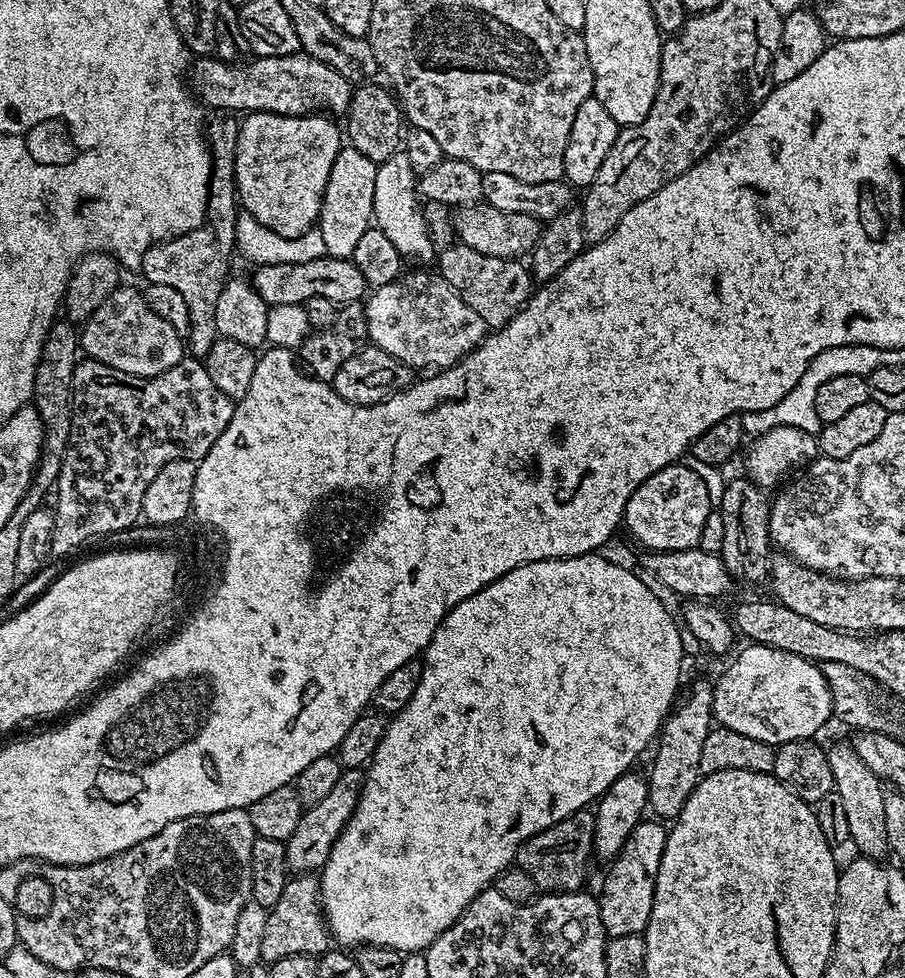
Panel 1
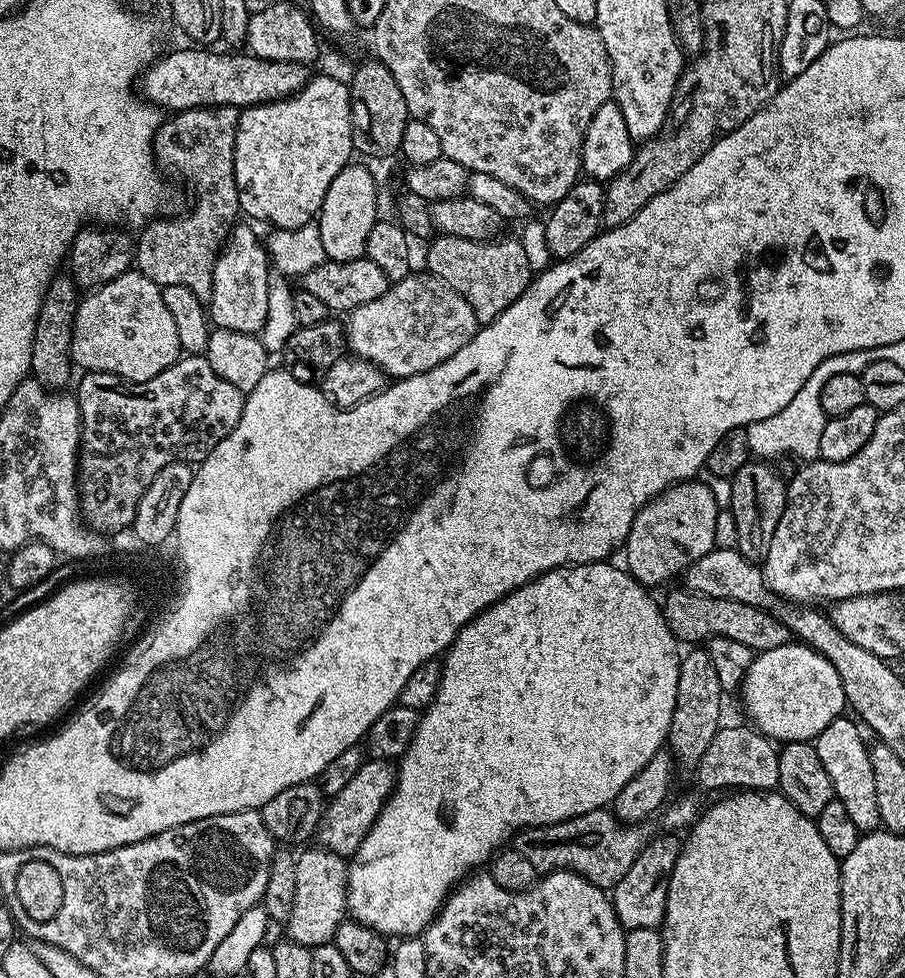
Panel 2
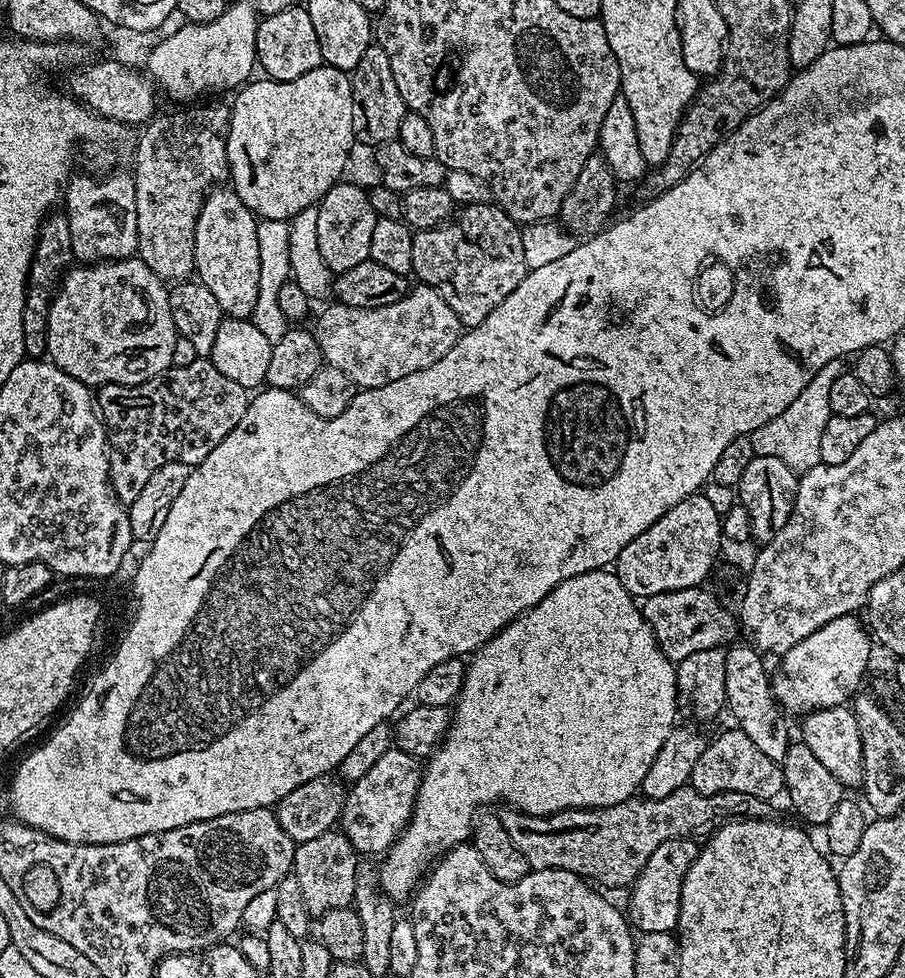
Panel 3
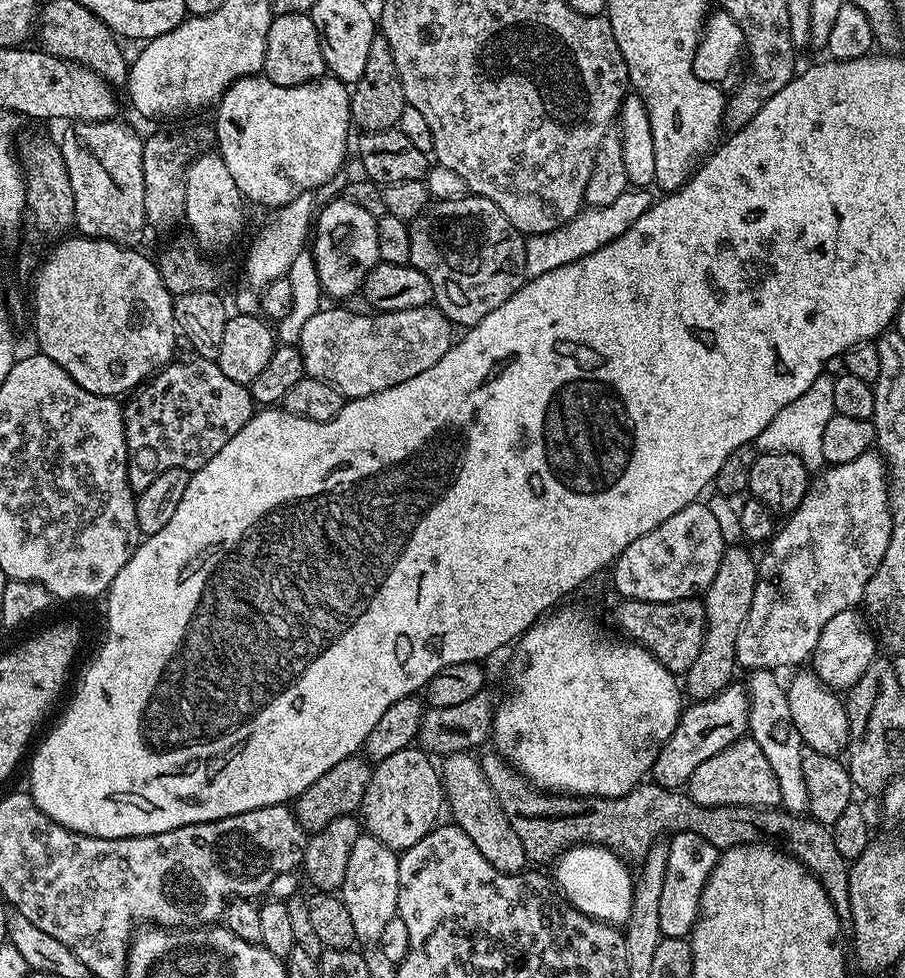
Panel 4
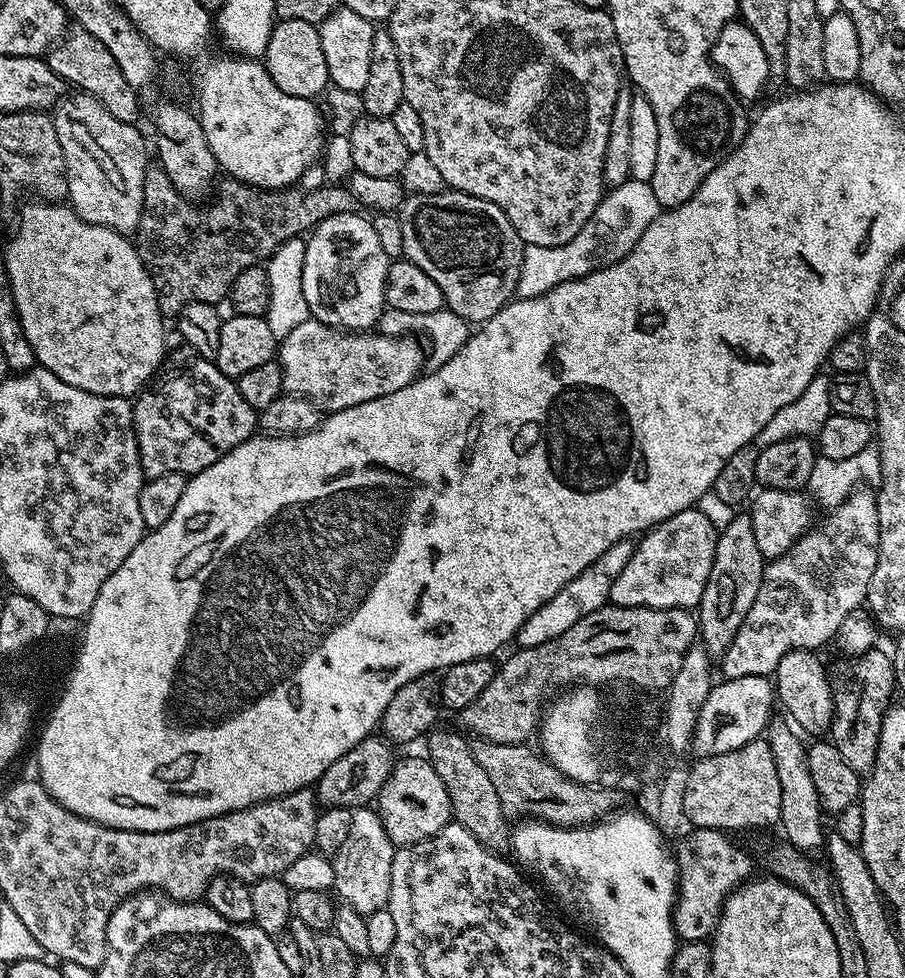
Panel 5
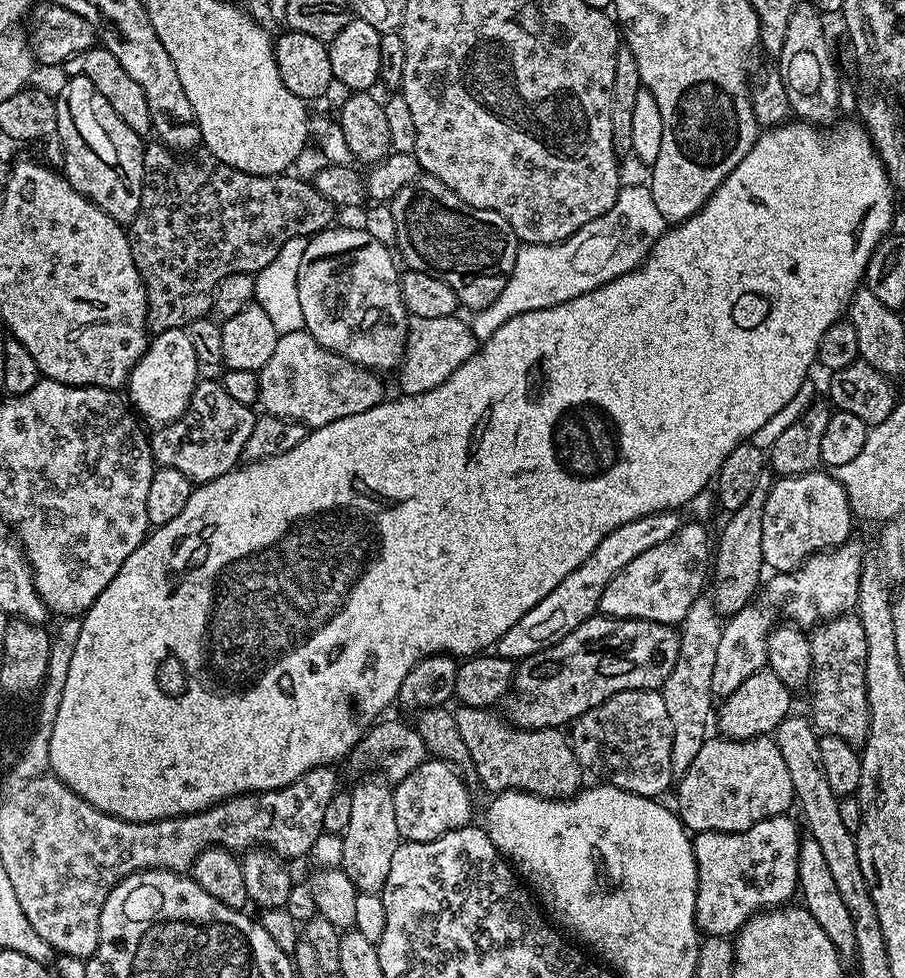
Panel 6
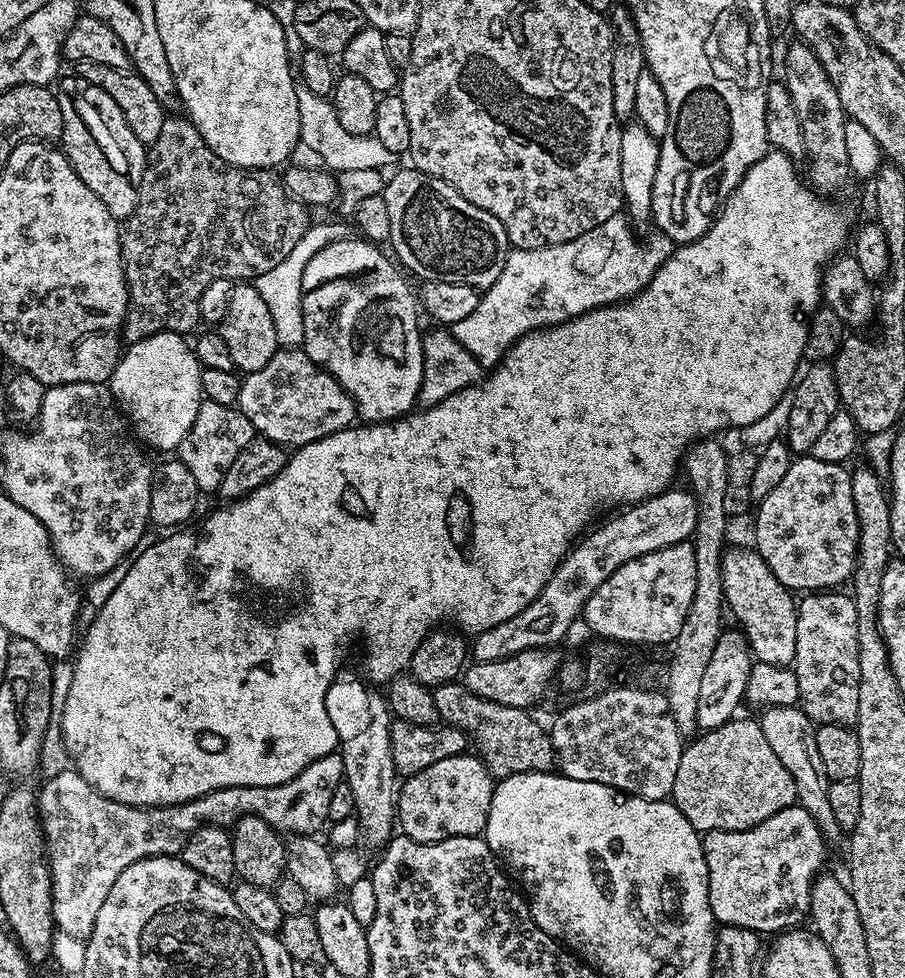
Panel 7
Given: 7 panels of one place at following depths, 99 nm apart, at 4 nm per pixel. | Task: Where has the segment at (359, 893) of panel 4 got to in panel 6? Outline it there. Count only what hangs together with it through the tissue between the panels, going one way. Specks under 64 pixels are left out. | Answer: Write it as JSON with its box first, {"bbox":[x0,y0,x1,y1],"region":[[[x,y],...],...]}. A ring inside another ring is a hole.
{"bbox":[341,776,402,893],"region":[[[380,776],[366,778],[350,790],[350,819],[348,827],[342,833],[341,868],[360,893],[379,893],[384,888],[386,877],[390,874],[391,858],[394,858],[394,853],[402,842],[395,821],[393,794],[391,783]]]}

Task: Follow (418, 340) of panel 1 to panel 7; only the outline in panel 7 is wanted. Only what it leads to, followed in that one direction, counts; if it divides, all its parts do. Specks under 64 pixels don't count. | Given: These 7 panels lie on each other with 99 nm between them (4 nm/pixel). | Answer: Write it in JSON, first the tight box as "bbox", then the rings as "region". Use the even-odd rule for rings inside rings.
{"bbox":[236,348,358,446],"region":[[[280,348],[266,366],[247,373],[240,383],[236,406],[240,412],[246,414],[246,418],[261,437],[283,446],[299,446],[314,442],[318,438],[326,438],[338,430],[353,427],[358,416],[351,394],[300,348]]]}

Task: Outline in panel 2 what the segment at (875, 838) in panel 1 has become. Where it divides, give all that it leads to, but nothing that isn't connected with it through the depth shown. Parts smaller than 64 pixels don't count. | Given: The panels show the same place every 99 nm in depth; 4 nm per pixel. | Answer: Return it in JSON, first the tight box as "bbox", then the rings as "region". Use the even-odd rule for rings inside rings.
{"bbox":[814,715,881,834],"region":[[[847,715],[839,716],[834,722],[822,730],[814,741],[818,758],[822,758],[822,766],[826,766],[826,774],[830,774],[832,795],[846,806],[846,810],[853,819],[861,834],[875,832],[881,827],[878,814],[878,793],[874,786],[874,766],[869,745],[864,745],[865,733],[855,719],[848,720]]]}

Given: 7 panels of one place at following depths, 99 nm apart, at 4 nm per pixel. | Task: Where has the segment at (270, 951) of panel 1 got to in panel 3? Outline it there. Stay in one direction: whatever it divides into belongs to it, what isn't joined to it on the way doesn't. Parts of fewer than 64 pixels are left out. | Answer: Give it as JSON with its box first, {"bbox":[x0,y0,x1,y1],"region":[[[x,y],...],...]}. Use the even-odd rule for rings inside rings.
{"bbox":[290,830,358,914],"region":[[[333,830],[310,838],[310,842],[296,844],[290,856],[290,868],[302,886],[302,898],[313,914],[323,914],[329,910],[347,908],[355,898],[356,876],[358,871],[358,854],[354,846],[344,837],[344,833]]]}

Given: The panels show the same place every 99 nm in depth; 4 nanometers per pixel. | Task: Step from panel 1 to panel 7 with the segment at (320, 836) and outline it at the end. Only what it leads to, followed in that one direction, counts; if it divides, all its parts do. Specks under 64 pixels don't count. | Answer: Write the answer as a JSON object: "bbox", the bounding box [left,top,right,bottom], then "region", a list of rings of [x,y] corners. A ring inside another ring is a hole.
{"bbox":[398,754,494,844],"region":[[[475,754],[442,758],[434,766],[426,766],[418,774],[407,777],[398,788],[398,828],[403,835],[423,844],[438,842],[455,836],[480,836],[490,814],[490,798],[494,791],[494,778],[488,767]]]}

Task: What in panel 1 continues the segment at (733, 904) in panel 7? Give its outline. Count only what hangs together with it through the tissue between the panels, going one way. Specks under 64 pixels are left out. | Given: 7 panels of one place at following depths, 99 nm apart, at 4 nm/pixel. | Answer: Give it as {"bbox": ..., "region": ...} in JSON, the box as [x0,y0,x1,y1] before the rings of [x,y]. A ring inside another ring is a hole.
{"bbox":[598,818,668,937],"region":[[[645,818],[638,826],[634,826],[634,834],[630,834],[630,838],[626,838],[626,846],[622,846],[616,859],[607,865],[608,877],[605,878],[600,892],[598,891],[598,899],[602,924],[608,931],[609,937],[625,936],[626,934],[639,936],[650,922],[650,910],[654,906],[654,886],[658,882],[658,866],[662,866],[662,852],[666,850],[667,837],[668,828],[659,819]]]}

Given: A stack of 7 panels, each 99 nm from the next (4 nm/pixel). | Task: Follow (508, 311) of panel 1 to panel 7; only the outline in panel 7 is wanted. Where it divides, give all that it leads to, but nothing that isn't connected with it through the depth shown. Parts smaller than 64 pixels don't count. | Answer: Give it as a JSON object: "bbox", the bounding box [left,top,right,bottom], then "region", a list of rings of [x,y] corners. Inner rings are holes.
{"bbox":[382,166,510,290],"region":[[[405,166],[393,176],[389,175],[382,195],[390,210],[390,248],[393,248],[391,251],[409,273],[412,271],[414,275],[420,276],[421,281],[466,282],[466,286],[474,286],[481,290],[494,286],[506,265],[510,249],[506,230],[502,222],[494,218],[494,214],[486,214],[486,210],[466,202],[466,198],[462,198],[462,194],[458,194],[458,190],[454,190],[454,186],[450,186],[445,180],[419,172],[411,166]]]}

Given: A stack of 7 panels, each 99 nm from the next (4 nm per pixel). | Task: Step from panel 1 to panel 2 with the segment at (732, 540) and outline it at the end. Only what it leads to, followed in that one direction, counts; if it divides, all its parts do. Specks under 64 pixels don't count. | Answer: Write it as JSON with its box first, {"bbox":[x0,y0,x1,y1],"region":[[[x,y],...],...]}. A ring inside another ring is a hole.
{"bbox":[730,462,788,558],"region":[[[749,462],[730,478],[732,484],[730,511],[738,522],[740,535],[738,548],[749,558],[760,558],[767,552],[770,538],[774,538],[774,530],[778,530],[778,522],[788,504],[788,486],[785,477],[780,477],[772,468],[775,467],[768,462]]]}

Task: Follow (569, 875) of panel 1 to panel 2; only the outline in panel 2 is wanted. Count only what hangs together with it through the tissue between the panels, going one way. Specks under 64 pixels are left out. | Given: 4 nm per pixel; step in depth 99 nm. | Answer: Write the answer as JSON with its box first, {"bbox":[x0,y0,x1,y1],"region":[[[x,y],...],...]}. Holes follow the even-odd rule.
{"bbox":[514,808,646,890],"region":[[[599,808],[557,824],[524,828],[514,837],[514,849],[536,868],[537,873],[573,872],[594,886],[611,890],[626,878],[626,870],[634,866],[644,848],[646,835],[643,830],[639,824],[627,825],[620,821],[615,811]]]}

